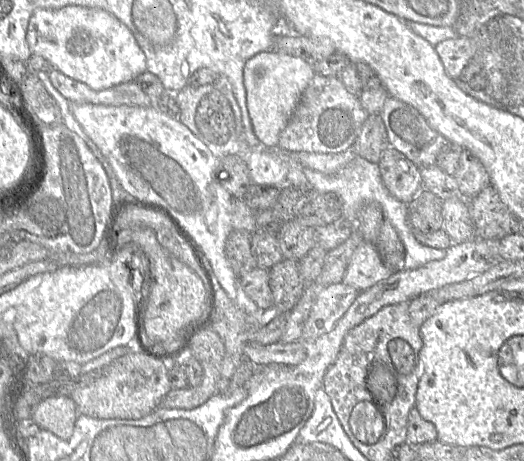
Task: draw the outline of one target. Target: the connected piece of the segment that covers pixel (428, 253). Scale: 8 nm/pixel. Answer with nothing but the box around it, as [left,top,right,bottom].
[303,154,447,270]

